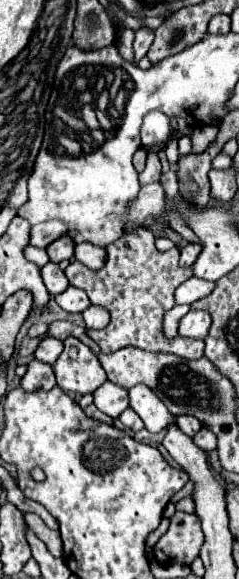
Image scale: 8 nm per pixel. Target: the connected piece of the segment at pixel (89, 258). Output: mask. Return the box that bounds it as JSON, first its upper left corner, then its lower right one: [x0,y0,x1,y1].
[74,242,106,270]

